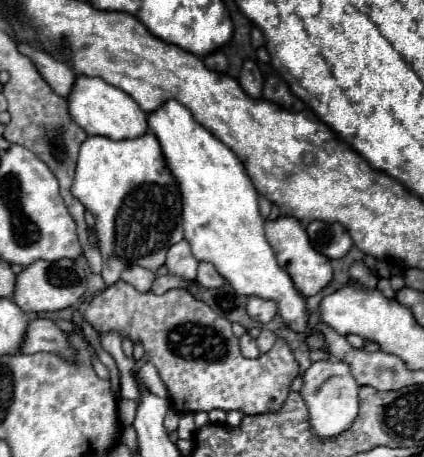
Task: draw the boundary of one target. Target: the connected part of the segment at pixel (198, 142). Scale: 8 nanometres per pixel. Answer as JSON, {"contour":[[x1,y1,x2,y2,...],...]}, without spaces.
{"contour":[[167,101,149,113,149,129,163,145,167,167,175,173,183,193,183,229,185,239,197,261,211,263,237,295,261,297,277,303,277,315,285,327,305,335,309,351,327,351,323,331,309,329,309,309,305,297,293,285,289,273,279,267,275,253,265,239,265,219,259,215,257,191,235,153,199,125,187,107]]}

